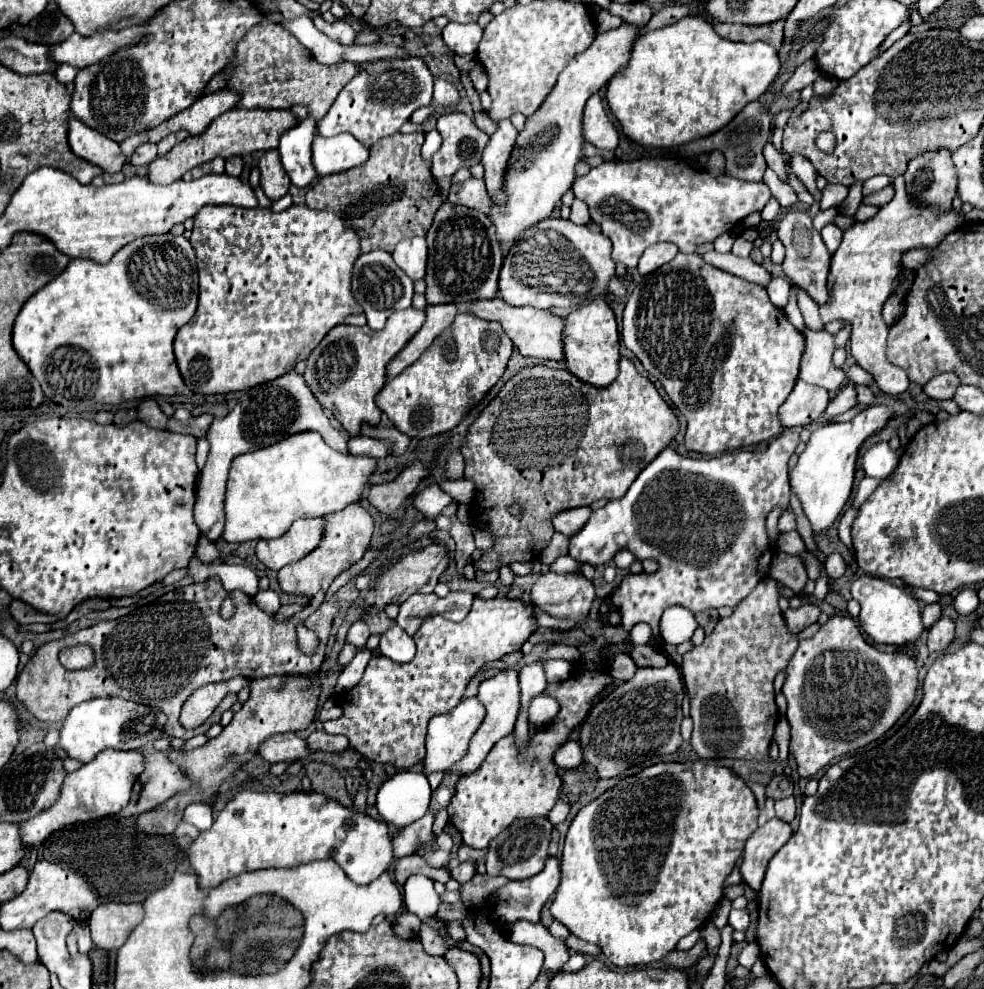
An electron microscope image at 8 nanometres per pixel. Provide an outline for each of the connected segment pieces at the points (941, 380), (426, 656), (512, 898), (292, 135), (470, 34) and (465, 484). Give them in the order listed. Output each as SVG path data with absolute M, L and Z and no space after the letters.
M944 372L944 374L938 374L934 376L926 386L924 386L924 392L934 398L934 400L950 400L954 398L954 392L956 388L960 386L960 380L956 374L952 372Z
M476 598L472 604L472 610L462 622L450 622L442 616L426 618L420 630L414 634L416 648L418 648L414 660L408 664L398 664L382 654L374 654L372 660L368 662L368 668L360 684L348 690L344 696L336 698L344 714L338 720L324 722L324 730L328 734L344 734L350 740L350 746L372 762L390 764L394 768L410 768L422 762L426 756L424 740L426 740L428 720L440 712L450 712L462 700L470 678L486 662L500 660L502 656L520 650L522 644L530 638L530 634L536 632L536 628L538 624L536 624L532 606L512 598L492 598L492 600Z
M548 858L546 866L540 874L526 878L526 880L518 880L518 882L508 882L502 888L494 890L490 894L490 916L488 916L488 898L482 900L478 904L478 918L484 918L484 920L496 924L498 932L508 936L508 932L516 920L528 920L532 924L540 922L540 910L548 902L548 898L556 892L558 884L560 884L560 862L556 858Z
M308 116L296 128L290 128L280 138L280 158L294 186L306 188L316 180L312 168L312 140L316 136L316 120Z
M450 22L444 30L442 30L442 38L446 42L446 46L454 52L454 54L476 54L478 42L482 38L482 28L478 24L458 24L458 22Z
M466 478L450 480L450 482L444 482L442 484L442 490L448 492L454 500L460 500L460 502L472 502L474 488L476 488L474 482L472 480L466 480Z

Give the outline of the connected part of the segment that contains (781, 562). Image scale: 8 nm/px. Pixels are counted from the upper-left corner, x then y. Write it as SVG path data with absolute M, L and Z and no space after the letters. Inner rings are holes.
M778 552L772 560L770 566L770 576L778 582L782 582L784 586L788 586L794 594L802 594L806 582L808 582L808 574L806 574L806 566L802 556L790 556L784 552Z

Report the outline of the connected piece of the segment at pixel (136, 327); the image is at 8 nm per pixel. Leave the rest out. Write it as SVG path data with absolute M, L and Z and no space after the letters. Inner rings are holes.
M162 234L162 236L146 236L146 238L138 238L130 244L126 244L122 250L118 250L114 254L114 258L108 264L98 264L94 260L72 260L68 264L68 268L50 284L46 284L44 288L40 288L20 310L16 324L14 324L14 332L12 332L12 340L14 340L14 348L18 352L18 356L26 362L26 366L30 368L30 372L34 374L34 378L40 382L44 394L62 406L68 408L92 408L92 406L118 406L122 402L128 400L136 400L136 398L146 398L146 396L174 396L174 394L190 394L188 386L184 384L178 366L176 366L176 358L174 358L174 336L176 332L190 322L190 318L194 316L198 306L198 270L196 270L196 256L194 250L190 246L190 242L184 236L172 236L172 234Z

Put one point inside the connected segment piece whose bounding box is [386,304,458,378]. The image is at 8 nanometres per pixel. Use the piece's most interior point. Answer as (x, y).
(439, 317)

